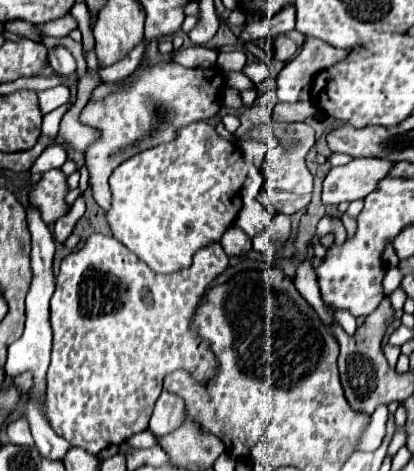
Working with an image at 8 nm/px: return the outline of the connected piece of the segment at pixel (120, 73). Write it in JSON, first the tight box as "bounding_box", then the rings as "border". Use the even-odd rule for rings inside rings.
{"bounding_box":[99,40,147,82],"border":[[[143,40],[122,60],[116,64],[100,69],[99,75],[103,82],[117,82],[131,75],[140,63],[147,40]]]}

